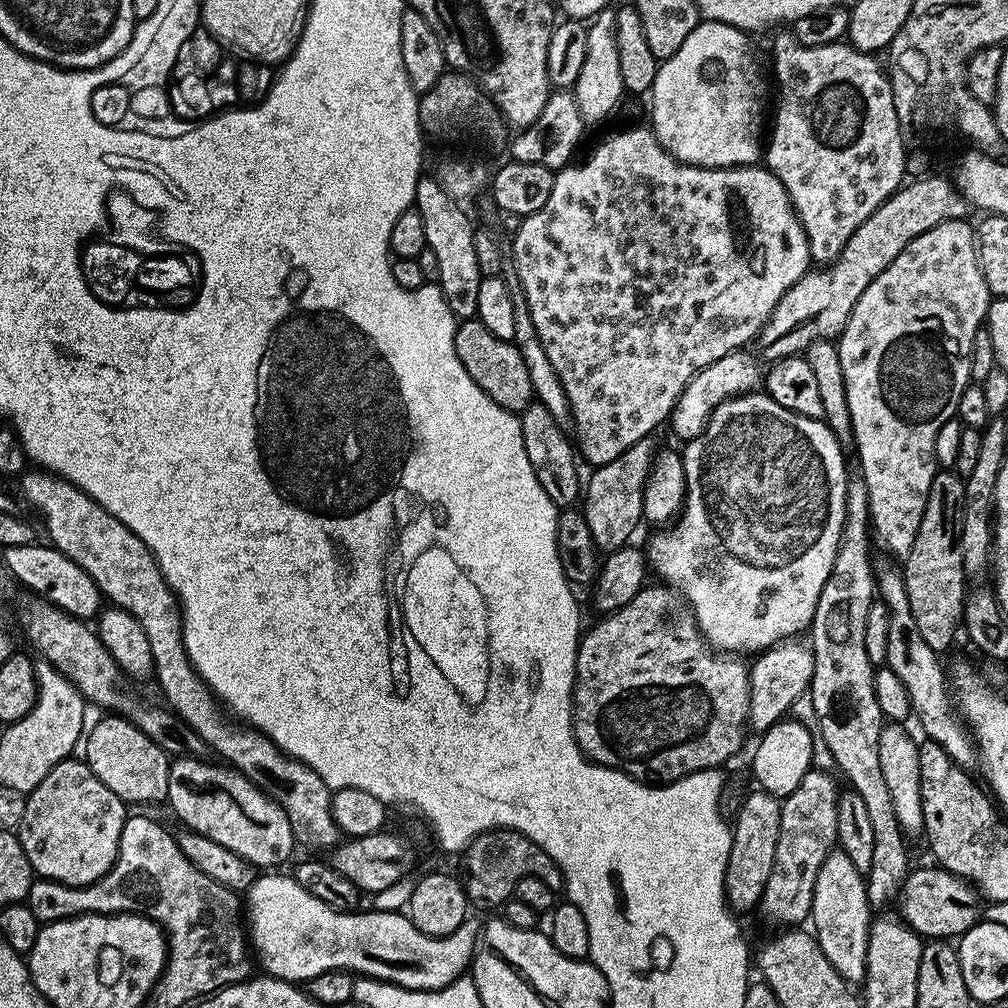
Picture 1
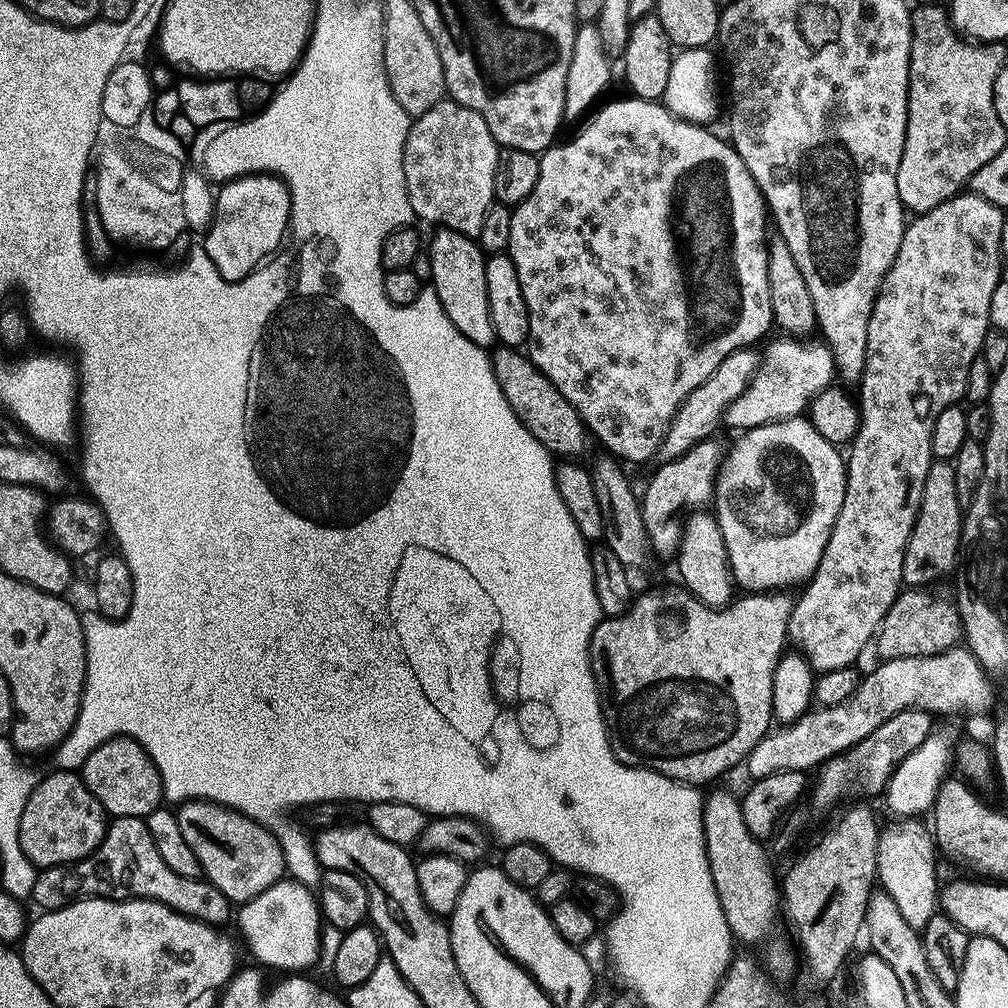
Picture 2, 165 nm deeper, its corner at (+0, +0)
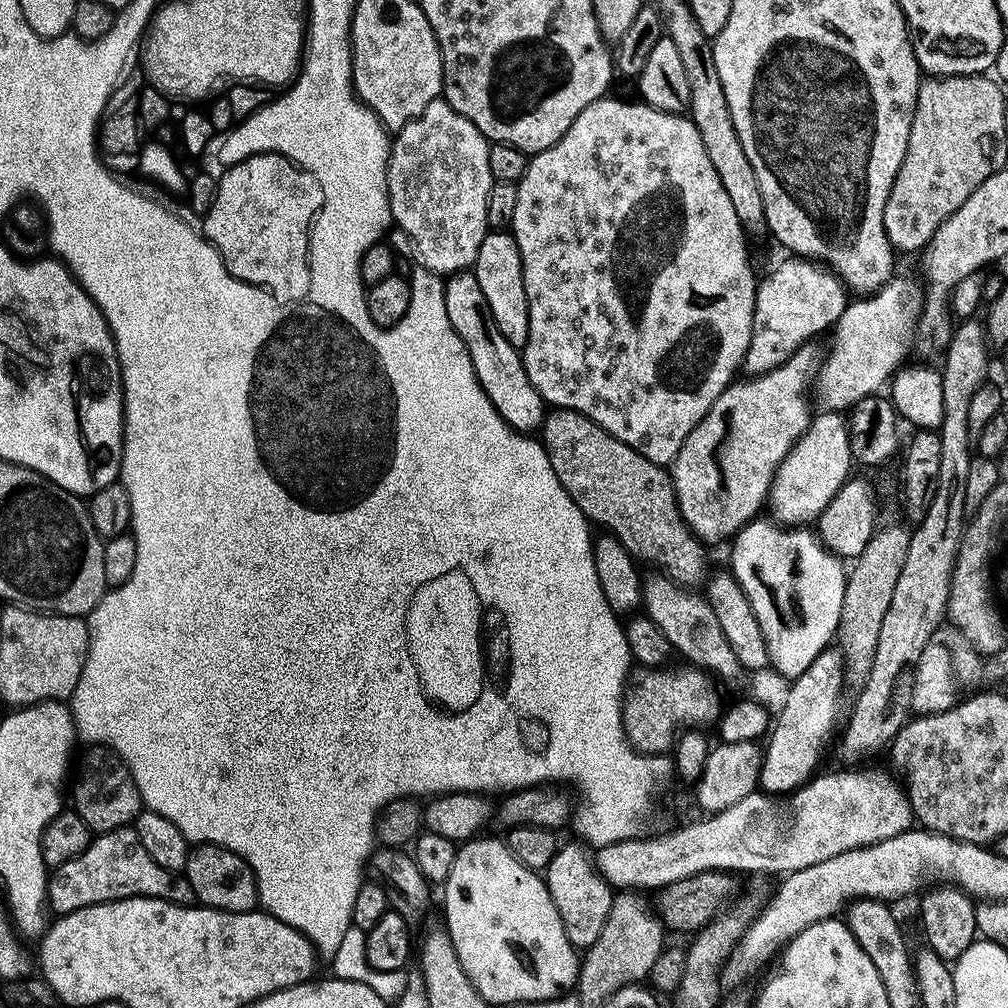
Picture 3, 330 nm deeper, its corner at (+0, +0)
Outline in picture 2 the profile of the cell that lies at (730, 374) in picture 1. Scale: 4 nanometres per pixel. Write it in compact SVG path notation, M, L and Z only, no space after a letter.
M800 338L782 339L774 341L768 349L763 349L754 378L744 393L724 411L725 425L729 424L735 430L747 430L775 420L799 417L815 396L833 383L837 375L836 363L832 360L832 351L827 344L816 338L807 342Z

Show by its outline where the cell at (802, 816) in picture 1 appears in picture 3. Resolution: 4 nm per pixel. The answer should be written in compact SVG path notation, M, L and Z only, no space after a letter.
M943 625L932 635L916 667L911 692L913 711L919 715L928 715L952 708L961 699L962 691L981 680L982 663L983 657L963 632L954 625Z

